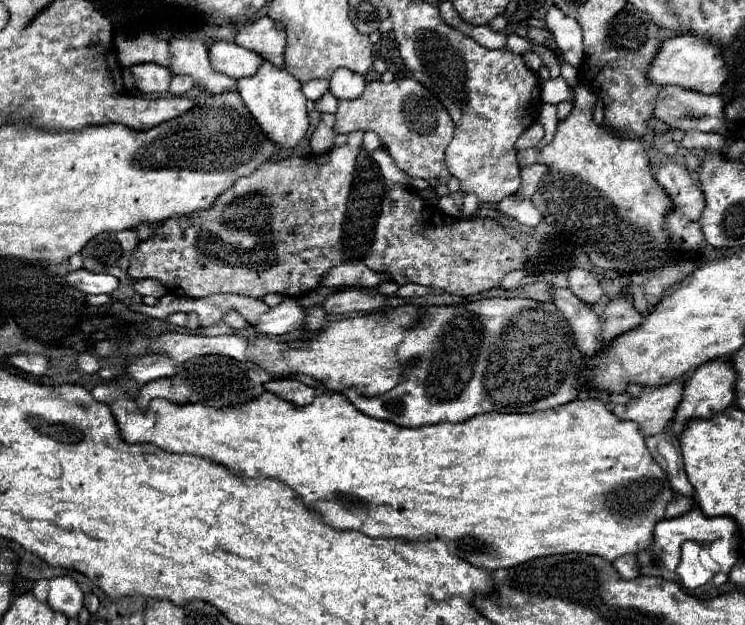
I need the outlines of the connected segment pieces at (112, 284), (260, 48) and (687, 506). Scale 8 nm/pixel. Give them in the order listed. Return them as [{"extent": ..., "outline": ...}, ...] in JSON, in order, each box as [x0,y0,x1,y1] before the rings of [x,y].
[{"extent":[65,269,119,295],"outline":[[[77,269],[71,271],[65,281],[73,287],[77,287],[79,291],[87,293],[87,295],[99,295],[99,293],[113,293],[119,285],[119,279],[107,273],[91,273],[87,269]]]},{"extent":[235,17,285,67],"outline":[[[261,17],[255,23],[245,25],[237,37],[235,43],[259,53],[263,59],[271,61],[275,67],[285,67],[283,53],[285,53],[285,29],[279,21],[273,21],[269,17]]]},{"extent":[665,495,693,517],"outline":[[[675,495],[673,501],[667,505],[665,517],[679,517],[691,509],[693,509],[693,501],[687,501],[687,497],[683,497],[683,495]]]}]

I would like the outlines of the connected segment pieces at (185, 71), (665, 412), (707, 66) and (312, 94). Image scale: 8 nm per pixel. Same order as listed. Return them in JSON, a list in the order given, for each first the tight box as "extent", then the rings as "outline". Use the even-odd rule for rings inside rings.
[{"extent":[169,37,237,95],"outline":[[[177,37],[169,41],[171,47],[171,71],[175,75],[191,75],[195,85],[211,95],[237,91],[237,79],[217,73],[209,63],[209,49],[199,39]]]},{"extent":[613,381,683,437],"outline":[[[673,381],[665,387],[647,387],[641,397],[631,399],[625,405],[615,405],[613,413],[619,419],[637,421],[645,437],[657,435],[667,431],[667,427],[673,423],[681,393],[683,381]]]},{"extent":[649,35,729,95],"outline":[[[679,35],[661,43],[659,53],[651,63],[649,79],[655,81],[655,85],[681,85],[705,95],[717,95],[729,81],[729,69],[725,67],[723,53],[715,49],[715,45],[693,35]]]},{"extent":[303,79,329,101],"outline":[[[317,79],[317,81],[305,83],[305,85],[303,85],[303,93],[305,93],[307,99],[311,99],[311,101],[319,101],[325,93],[329,93],[329,81],[325,81],[325,79]]]}]

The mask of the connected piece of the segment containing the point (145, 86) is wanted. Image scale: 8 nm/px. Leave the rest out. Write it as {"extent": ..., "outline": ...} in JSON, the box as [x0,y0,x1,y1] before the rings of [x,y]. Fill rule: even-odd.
{"extent":[129,63,171,93],"outline":[[[141,63],[129,69],[133,81],[141,93],[167,93],[171,83],[171,71],[157,63]]]}

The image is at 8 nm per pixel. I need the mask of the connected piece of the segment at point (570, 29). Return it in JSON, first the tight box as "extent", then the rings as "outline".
{"extent":[547,7,583,67],"outline":[[[551,7],[547,11],[547,27],[553,33],[559,49],[563,51],[563,57],[569,65],[581,67],[583,63],[583,39],[581,39],[581,27],[573,17],[567,17],[561,13],[561,9]]]}

